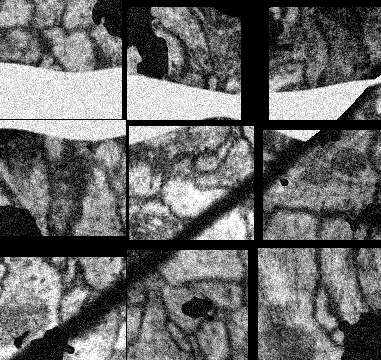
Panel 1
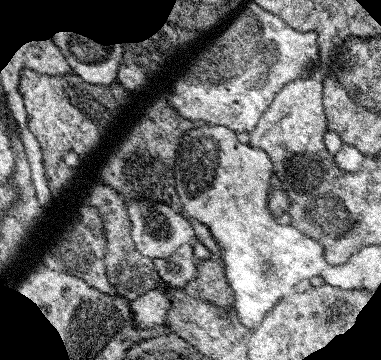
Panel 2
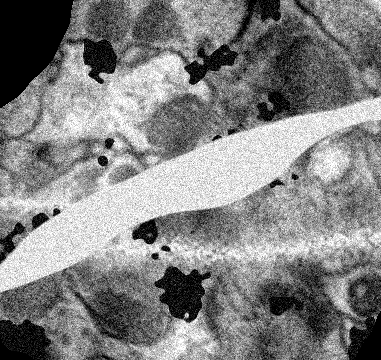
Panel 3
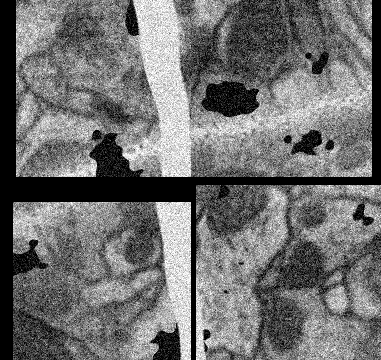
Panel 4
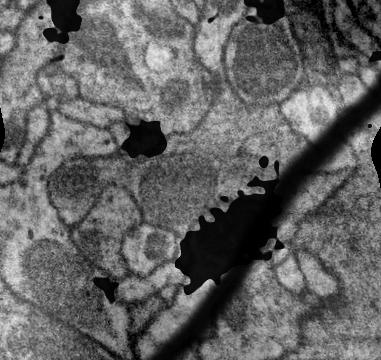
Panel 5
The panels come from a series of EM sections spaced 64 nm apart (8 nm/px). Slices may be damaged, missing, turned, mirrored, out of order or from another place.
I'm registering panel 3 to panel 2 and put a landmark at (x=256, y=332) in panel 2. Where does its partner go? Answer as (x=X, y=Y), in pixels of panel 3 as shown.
(x=24, y=132)

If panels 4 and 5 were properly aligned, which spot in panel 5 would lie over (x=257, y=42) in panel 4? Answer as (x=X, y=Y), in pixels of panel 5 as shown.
(x=263, y=62)

